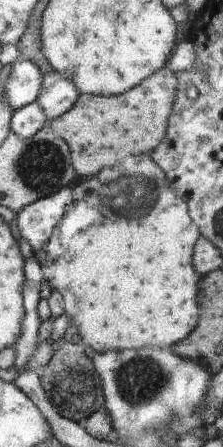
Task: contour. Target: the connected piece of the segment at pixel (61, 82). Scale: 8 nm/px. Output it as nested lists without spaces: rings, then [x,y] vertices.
[[[60,72],[48,73],[38,103],[44,107],[48,121],[56,121],[78,103],[82,94],[72,79],[66,79]]]

